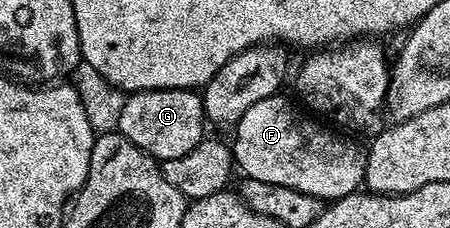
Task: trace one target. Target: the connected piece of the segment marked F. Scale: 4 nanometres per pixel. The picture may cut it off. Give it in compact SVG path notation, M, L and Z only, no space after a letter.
M275 95L260 99L260 103L252 103L252 107L248 107L238 120L232 140L237 168L243 169L241 172L245 176L260 179L260 183L292 187L292 191L304 191L304 195L318 197L323 203L359 192L366 179L363 146L349 141L346 138L349 136L319 123L313 116L297 113L290 106L289 99L282 96Z

